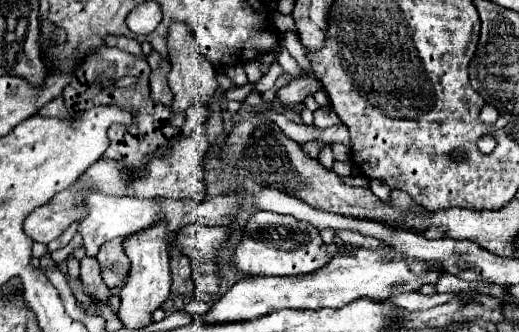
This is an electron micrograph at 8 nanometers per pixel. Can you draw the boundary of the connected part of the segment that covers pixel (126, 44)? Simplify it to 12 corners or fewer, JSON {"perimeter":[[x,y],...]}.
{"perimeter":[[106,36],[104,44],[142,56],[140,44],[126,36]]}

